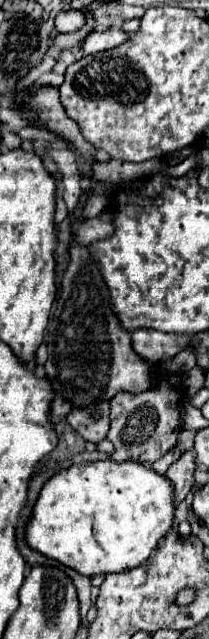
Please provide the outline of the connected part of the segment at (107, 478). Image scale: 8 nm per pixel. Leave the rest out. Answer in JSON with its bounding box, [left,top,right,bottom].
[26,462,174,576]

